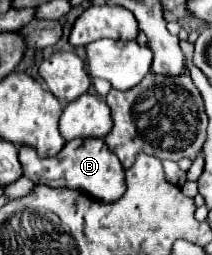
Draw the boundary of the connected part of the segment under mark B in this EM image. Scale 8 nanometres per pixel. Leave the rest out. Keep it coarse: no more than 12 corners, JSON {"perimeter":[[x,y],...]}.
{"perimeter":[[101,139],[67,141],[55,159],[21,147],[23,175],[87,191],[125,193],[125,169]]}

